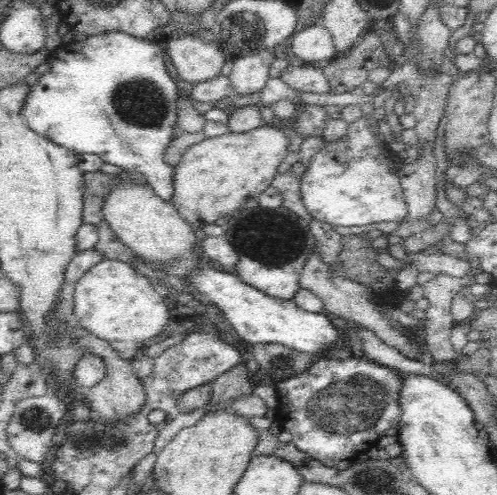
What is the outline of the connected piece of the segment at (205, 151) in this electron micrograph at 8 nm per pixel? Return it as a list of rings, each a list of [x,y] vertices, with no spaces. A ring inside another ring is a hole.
[[[268,124],[246,132],[205,138],[190,146],[174,168],[172,205],[195,231],[220,218],[230,218],[247,205],[256,203],[258,197],[271,187],[288,148],[290,138],[282,129]]]

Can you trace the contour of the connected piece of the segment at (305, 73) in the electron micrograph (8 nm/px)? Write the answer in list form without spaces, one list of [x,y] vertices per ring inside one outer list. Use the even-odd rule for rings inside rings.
[[[288,65],[278,77],[286,86],[297,92],[329,93],[327,78],[320,67]]]

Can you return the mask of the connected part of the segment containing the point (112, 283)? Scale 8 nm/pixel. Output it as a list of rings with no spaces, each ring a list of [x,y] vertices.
[[[104,259],[80,277],[73,289],[73,320],[90,334],[112,342],[151,343],[169,322],[169,308],[153,281],[128,263]]]

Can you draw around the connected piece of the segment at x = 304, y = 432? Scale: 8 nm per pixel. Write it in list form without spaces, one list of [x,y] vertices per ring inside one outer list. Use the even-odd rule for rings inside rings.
[[[351,355],[320,358],[307,373],[290,377],[276,384],[278,406],[275,421],[280,430],[292,434],[291,443],[298,450],[312,456],[323,465],[334,467],[343,460],[355,460],[391,433],[398,435],[402,411],[400,411],[400,390],[402,379],[394,368],[379,365],[368,358]]]

